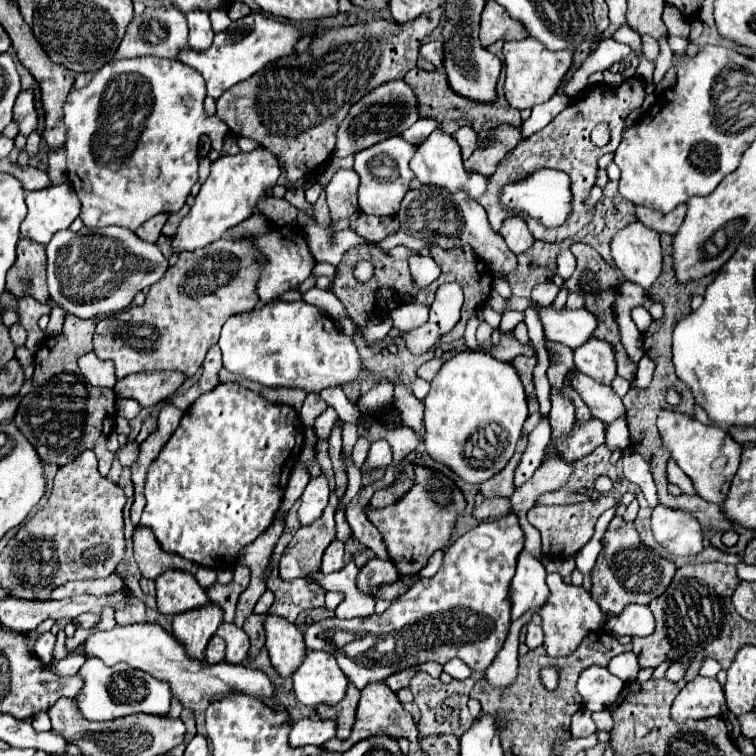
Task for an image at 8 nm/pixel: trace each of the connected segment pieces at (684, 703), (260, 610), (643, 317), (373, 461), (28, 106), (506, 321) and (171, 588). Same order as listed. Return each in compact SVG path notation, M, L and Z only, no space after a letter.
M697 676L679 692L671 706L671 718L675 722L685 722L687 718L711 718L727 712L725 694L715 678Z
M267 590L258 600L254 607L255 614L266 614L274 602L274 594Z
M637 306L637 308L631 312L631 318L633 318L633 322L637 324L637 328L639 328L641 334L643 334L643 332L647 330L647 326L653 322L653 318L649 316L649 312L647 312L643 306Z
M377 440L371 444L371 450L367 454L367 460L363 464L365 472L377 470L377 468L387 468L391 464L391 446L385 440Z
M23 90L13 108L13 122L19 124L19 132L23 136L29 136L37 128L37 112L35 112L35 102L33 102L33 92Z
M507 310L505 314L503 314L503 320L501 320L501 330L503 332L511 332L519 322L523 322L523 312L515 312L515 310Z
M167 570L165 574L161 574L157 580L157 610L165 616L173 616L179 612L187 612L187 610L195 610L195 608L203 608L209 604L209 598L205 594L205 590L197 584L195 576L189 572L181 572L181 570Z

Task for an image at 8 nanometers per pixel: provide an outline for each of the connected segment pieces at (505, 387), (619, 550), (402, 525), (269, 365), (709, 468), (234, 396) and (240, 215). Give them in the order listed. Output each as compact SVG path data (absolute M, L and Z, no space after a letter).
M463 350L445 360L425 402L425 450L469 484L483 484L505 468L527 420L527 400L517 370L485 352Z
M615 516L603 538L603 550L597 558L597 564L591 570L591 596L603 612L617 616L627 604L649 604L659 598L671 584L673 574L675 564L645 546L633 522L625 522L621 516Z
M415 466L415 486L393 506L381 510L369 510L369 520L381 532L391 562L399 570L399 574L417 574L429 560L435 550L443 550L449 542L451 530L455 526L457 516L465 508L465 498L459 488L453 486L447 478L439 478L437 472Z
M277 300L259 310L231 316L221 330L221 354L229 372L271 388L285 386L321 392L347 380L361 380L361 358L353 340L341 334L327 314L303 300Z
M661 410L657 426L663 444L671 450L671 458L679 464L679 468L691 478L697 496L713 504L725 502L731 480L739 468L741 446L723 428L703 426L701 422L673 410Z
M237 382L217 384L189 406L169 442L151 462L145 480L147 504L137 526L151 528L159 546L169 554L179 554L205 568L233 568L239 552L271 526L303 442L305 428L295 408L267 402Z
M257 148L249 154L239 152L235 156L221 156L219 160L215 160L211 164L209 178L195 196L191 212L181 220L177 234L171 240L171 250L177 254L191 252L223 238L229 228L241 224L255 212L257 200L265 196L267 186L277 184L277 178L279 178L277 158L265 148Z

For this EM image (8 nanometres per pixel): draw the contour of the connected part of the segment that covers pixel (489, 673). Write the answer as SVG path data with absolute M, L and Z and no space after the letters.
M527 611L521 618L515 620L511 624L509 636L503 644L503 648L499 650L499 654L495 656L493 666L489 666L485 670L485 678L489 680L491 686L503 688L513 684L515 676L517 676L517 646L519 646L519 638L521 628L528 624L534 615L534 611Z

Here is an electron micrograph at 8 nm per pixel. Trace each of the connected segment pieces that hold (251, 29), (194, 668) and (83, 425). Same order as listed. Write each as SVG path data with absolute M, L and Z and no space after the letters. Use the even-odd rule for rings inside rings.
M253 12L241 20L235 20L229 24L227 30L215 34L213 44L203 50L191 50L191 48L183 48L179 52L179 62L195 68L197 72L203 74L205 82L207 82L207 94L213 96L215 100L233 84L247 80L249 76L253 76L255 72L259 72L263 66L267 66L269 62L281 58L281 56L289 56L295 52L295 42L307 32L303 32L301 28L295 28L291 24L281 24L271 16L265 16L263 12Z
M117 624L111 630L93 632L83 642L83 650L85 650L83 652L85 658L101 658L107 666L125 662L131 668L143 670L159 680L167 680L173 694L189 710L207 710L211 694L241 692L253 698L269 698L275 692L271 680L261 670L253 670L253 668L245 668L245 666L229 664L229 662L203 666L199 660L191 660L183 644L177 642L175 636L165 632L159 624L131 624L131 626Z
M67 314L61 334L47 336L39 350L35 352L35 376L33 376L33 392L21 398L19 408L15 412L15 426L21 434L35 446L39 460L43 464L57 464L65 466L75 460L83 450L91 448L99 460L99 472L107 476L113 454L107 450L105 442L115 426L115 392L109 388L87 388L85 380L55 380L61 374L79 376L77 360L79 356L93 350L91 338L97 320L81 320L77 316ZM77 384L77 386L75 386Z

